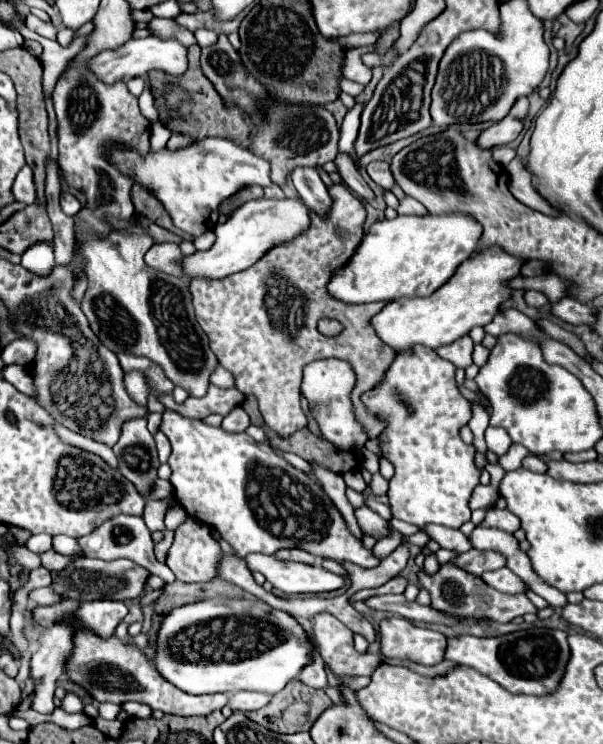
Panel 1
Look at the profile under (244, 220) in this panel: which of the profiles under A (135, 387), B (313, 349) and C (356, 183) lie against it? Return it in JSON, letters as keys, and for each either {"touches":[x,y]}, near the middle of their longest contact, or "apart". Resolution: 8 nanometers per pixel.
{"A":"apart","B":{"touches":[260,257]},"C":"apart"}

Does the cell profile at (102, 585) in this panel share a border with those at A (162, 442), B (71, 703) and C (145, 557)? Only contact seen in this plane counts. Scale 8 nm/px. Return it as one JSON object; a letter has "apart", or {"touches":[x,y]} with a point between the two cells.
{"A":"apart","B":"apart","C":{"touches":[120,558]}}

